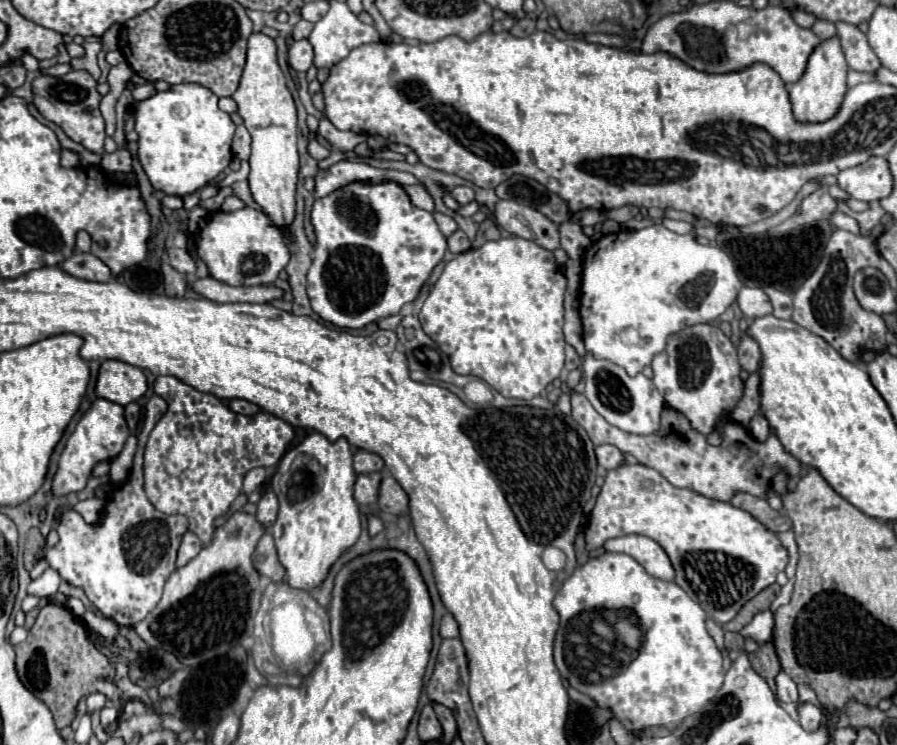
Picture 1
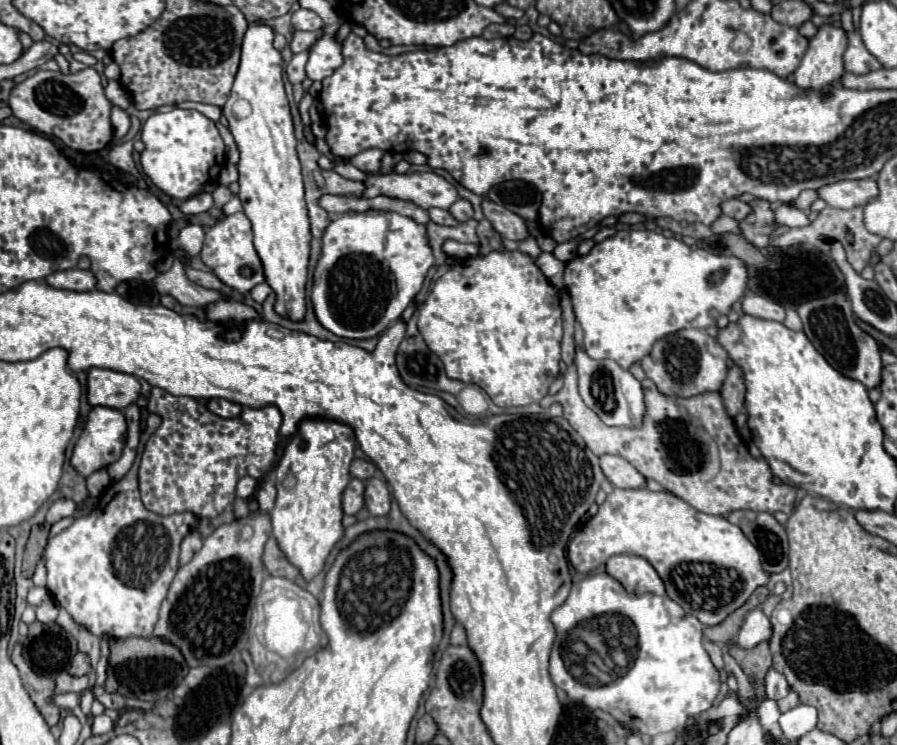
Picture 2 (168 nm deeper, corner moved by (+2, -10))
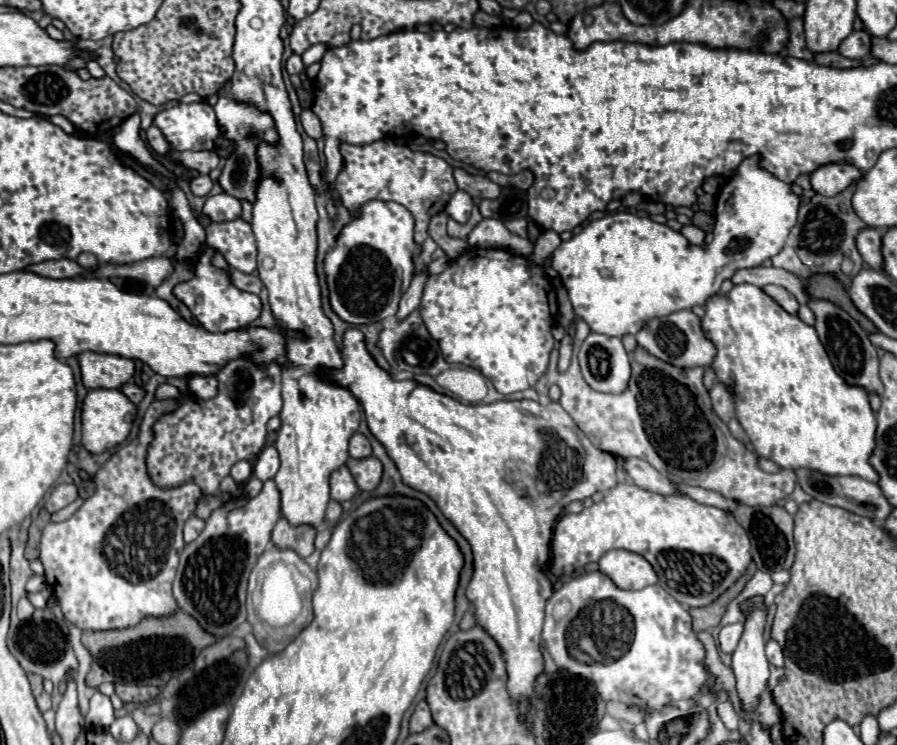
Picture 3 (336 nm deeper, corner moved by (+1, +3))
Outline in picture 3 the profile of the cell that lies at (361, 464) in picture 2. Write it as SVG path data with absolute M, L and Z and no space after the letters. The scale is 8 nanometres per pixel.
M354 433L350 439L350 457L362 459L362 457L370 457L370 455L372 455L372 447L370 447L368 439L360 433Z

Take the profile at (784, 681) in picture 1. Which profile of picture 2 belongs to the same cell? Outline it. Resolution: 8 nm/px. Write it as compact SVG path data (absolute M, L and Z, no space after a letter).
M769 668L765 676L765 690L767 690L767 698L779 700L789 692L789 684L783 674L779 674L775 668Z

